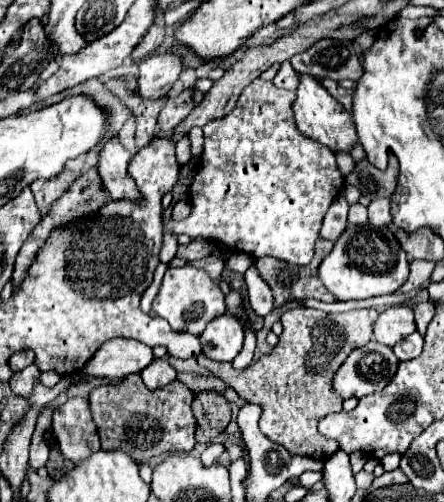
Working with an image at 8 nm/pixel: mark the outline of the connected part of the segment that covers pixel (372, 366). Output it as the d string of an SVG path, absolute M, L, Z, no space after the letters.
M369 341L365 347L351 351L339 371L335 371L333 389L343 399L359 399L369 393L379 393L393 379L397 365L399 359L393 349L383 347L377 341Z

